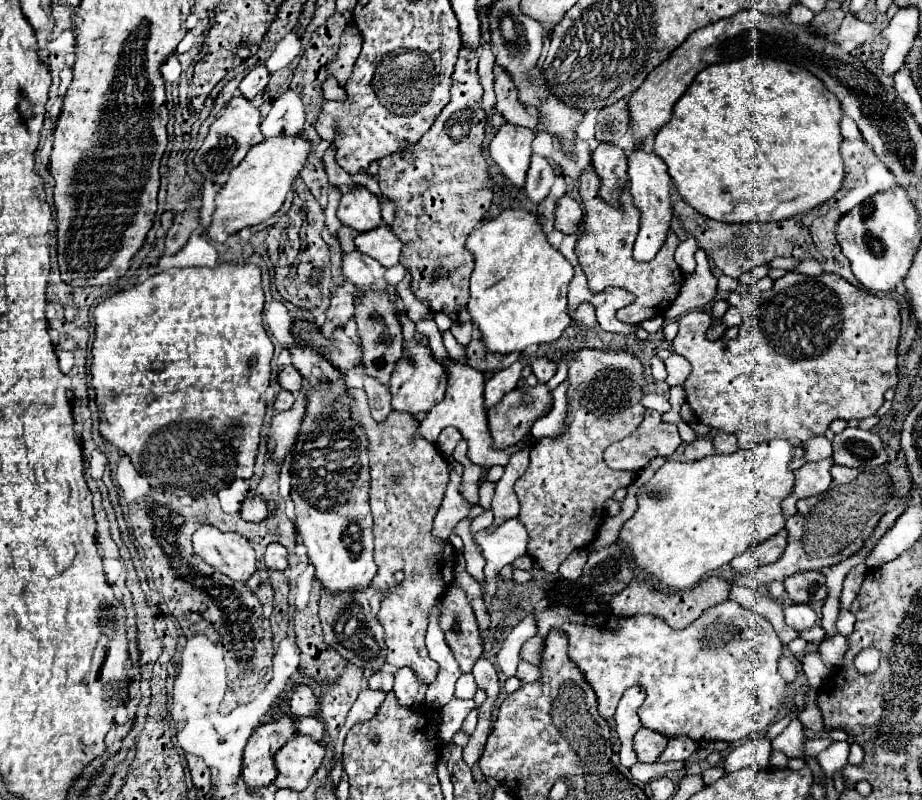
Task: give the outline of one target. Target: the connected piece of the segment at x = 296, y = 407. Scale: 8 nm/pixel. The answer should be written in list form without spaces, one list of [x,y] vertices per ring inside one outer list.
[[[301,388],[291,410],[279,412],[271,422],[269,438],[275,438],[275,448],[273,448],[271,456],[277,464],[283,464],[285,456],[289,454],[291,444],[295,442],[295,438],[299,434],[299,426],[305,418],[305,406],[307,406],[307,392],[305,392],[305,388]]]

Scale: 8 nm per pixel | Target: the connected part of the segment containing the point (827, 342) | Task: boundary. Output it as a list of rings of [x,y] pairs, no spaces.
[[[791,272],[791,274],[785,274],[783,278],[775,280],[771,290],[749,296],[747,302],[749,302],[747,312],[745,312],[743,322],[739,326],[737,338],[731,338],[731,340],[719,338],[715,342],[707,340],[705,332],[709,328],[709,314],[705,314],[701,310],[693,310],[693,312],[687,312],[687,314],[679,316],[679,320],[677,320],[679,322],[679,334],[673,340],[675,352],[685,356],[691,362],[691,368],[693,368],[691,376],[685,382],[685,392],[687,392],[687,404],[691,406],[695,418],[699,422],[705,422],[707,426],[719,430],[719,432],[735,434],[739,448],[755,448],[757,444],[761,444],[765,440],[773,440],[773,438],[785,438],[785,440],[787,438],[797,438],[799,442],[803,442],[811,436],[825,434],[829,424],[837,418],[841,418],[841,420],[869,418],[883,404],[885,390],[891,388],[891,386],[897,386],[897,340],[899,340],[899,330],[901,330],[901,316],[899,316],[899,304],[893,296],[873,294],[869,290],[855,288],[845,278],[841,278],[839,274],[831,274],[831,272],[823,272],[823,274],[813,276],[813,278],[805,276],[805,274],[799,274],[799,272]]]

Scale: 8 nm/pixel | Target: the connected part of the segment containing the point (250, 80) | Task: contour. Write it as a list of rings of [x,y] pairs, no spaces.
[[[261,64],[261,66],[255,66],[241,82],[239,90],[241,94],[247,98],[247,100],[253,100],[257,94],[261,94],[265,90],[265,86],[269,84],[269,70]]]

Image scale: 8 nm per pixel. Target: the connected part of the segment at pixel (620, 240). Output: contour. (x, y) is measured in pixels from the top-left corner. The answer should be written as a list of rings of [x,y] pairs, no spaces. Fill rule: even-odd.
[[[591,168],[591,170],[583,172],[579,192],[583,198],[583,208],[585,208],[585,232],[575,246],[575,254],[587,276],[589,290],[597,294],[597,292],[605,290],[607,286],[621,286],[621,288],[633,292],[637,296],[635,302],[617,310],[617,320],[621,320],[621,322],[641,324],[643,320],[661,316],[671,306],[671,302],[675,300],[675,296],[683,284],[683,272],[673,258],[679,238],[673,232],[669,232],[667,244],[659,250],[659,254],[651,262],[637,262],[637,260],[633,260],[633,242],[639,232],[639,210],[635,208],[629,190],[627,188],[623,190],[621,208],[603,204],[601,196],[599,196],[599,178]]]

